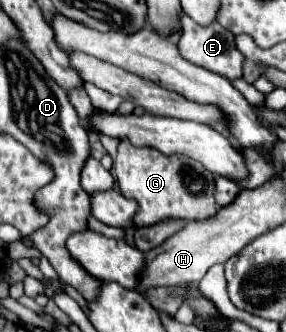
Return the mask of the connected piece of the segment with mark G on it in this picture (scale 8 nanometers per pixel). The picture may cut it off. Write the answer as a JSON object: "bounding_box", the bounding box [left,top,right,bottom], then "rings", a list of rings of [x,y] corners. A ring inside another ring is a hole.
{"bounding_box":[113,142,219,226],"rings":[[[119,142],[117,158],[113,162],[113,172],[119,184],[119,190],[125,198],[133,198],[139,204],[139,212],[135,214],[135,226],[151,226],[167,216],[185,218],[185,220],[205,220],[213,216],[219,206],[213,198],[215,190],[215,174],[199,166],[199,162],[175,154],[165,156],[159,150],[151,148],[135,148],[131,142]]]}

